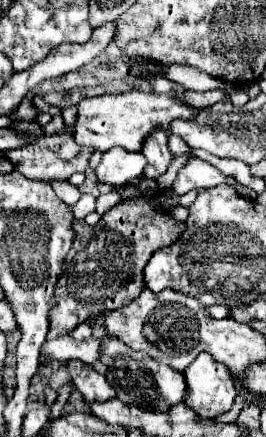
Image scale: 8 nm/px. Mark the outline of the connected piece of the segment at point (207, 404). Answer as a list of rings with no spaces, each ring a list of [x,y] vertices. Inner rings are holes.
[[[200,354],[184,376],[188,382],[186,404],[198,416],[214,418],[230,410],[238,392],[224,364],[212,360],[210,354]]]

